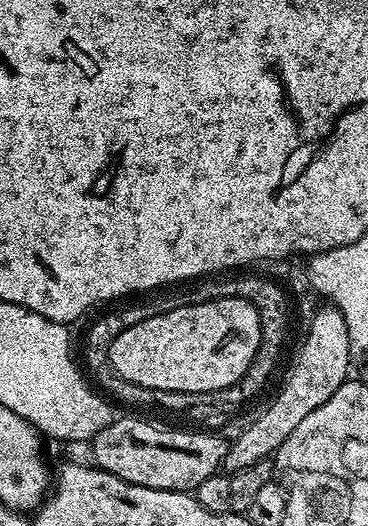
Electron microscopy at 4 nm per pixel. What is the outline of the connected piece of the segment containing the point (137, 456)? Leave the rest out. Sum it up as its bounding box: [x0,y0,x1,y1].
[90,418,226,492]

